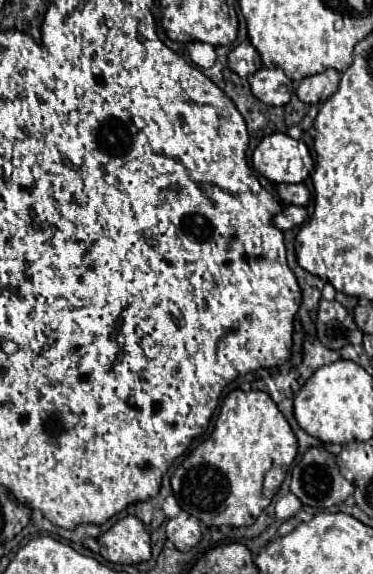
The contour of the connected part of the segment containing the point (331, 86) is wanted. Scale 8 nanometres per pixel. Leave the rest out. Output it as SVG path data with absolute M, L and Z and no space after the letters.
M328 69L324 73L304 77L296 87L296 95L302 103L318 105L320 101L326 101L330 95L336 93L338 83L340 83L340 73L336 69Z

